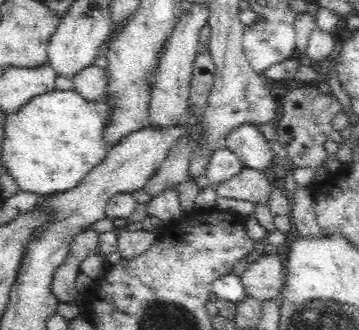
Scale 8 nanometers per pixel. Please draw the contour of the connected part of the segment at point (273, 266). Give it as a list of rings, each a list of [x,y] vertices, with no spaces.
[[[281,251],[263,253],[257,260],[248,263],[242,273],[247,295],[259,299],[276,300],[286,281],[286,263],[279,257]]]

